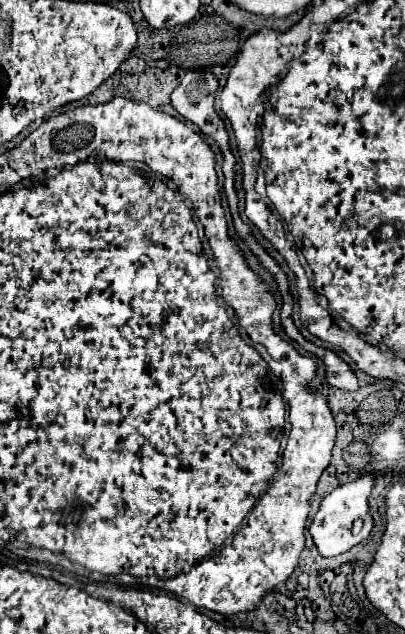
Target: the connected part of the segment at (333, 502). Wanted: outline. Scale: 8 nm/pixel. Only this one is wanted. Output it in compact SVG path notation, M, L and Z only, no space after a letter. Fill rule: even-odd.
M363 475L361 479L353 481L353 483L347 483L347 485L341 485L337 489L333 489L323 501L321 501L321 507L319 511L315 513L313 521L311 521L311 527L309 527L309 533L313 537L313 543L317 547L317 551L323 555L323 557L335 557L339 553L345 553L349 551L351 547L359 545L373 529L373 519L369 515L369 493L375 485L375 477L373 475Z

